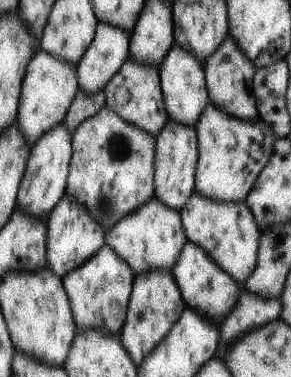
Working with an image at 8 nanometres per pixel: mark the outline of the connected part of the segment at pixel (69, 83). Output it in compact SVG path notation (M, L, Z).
M42 49L28 62L20 93L19 109L16 123L27 143L32 147L38 139L54 126L63 123L72 100L78 93L78 76L76 67L68 61L62 61Z

